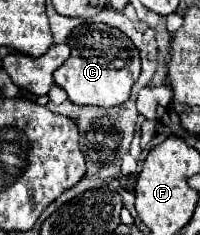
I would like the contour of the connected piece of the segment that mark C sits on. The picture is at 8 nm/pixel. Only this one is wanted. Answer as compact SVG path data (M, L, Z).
M83 23L75 27L67 39L71 57L53 73L55 83L67 91L67 97L75 105L99 105L115 107L125 103L133 83L139 77L139 51L133 41L103 23Z

